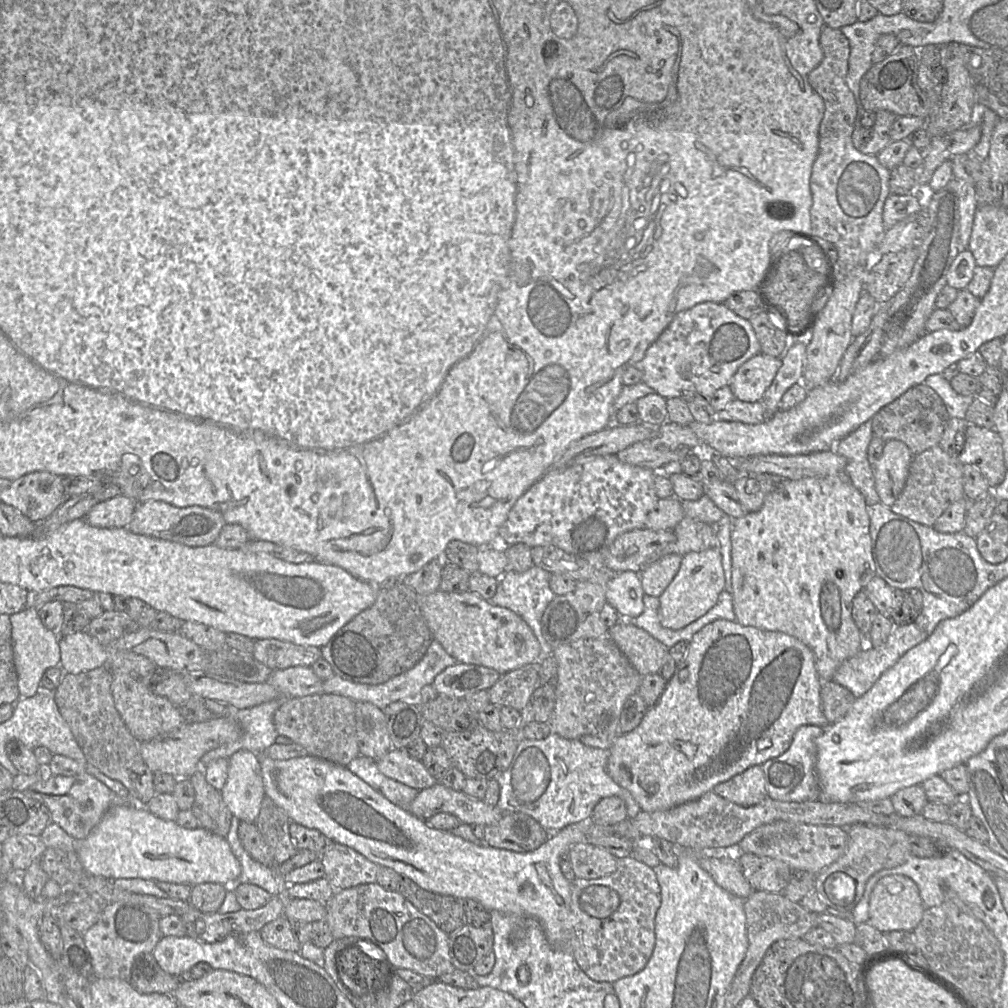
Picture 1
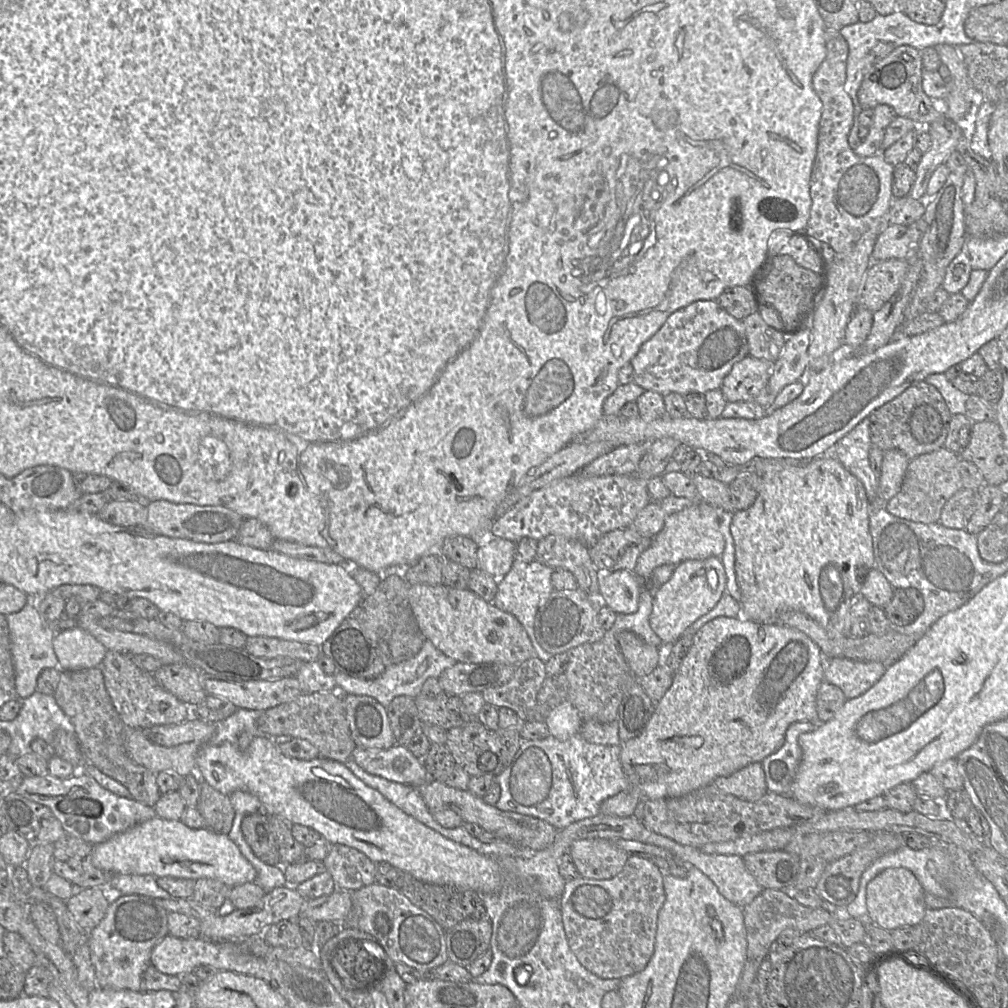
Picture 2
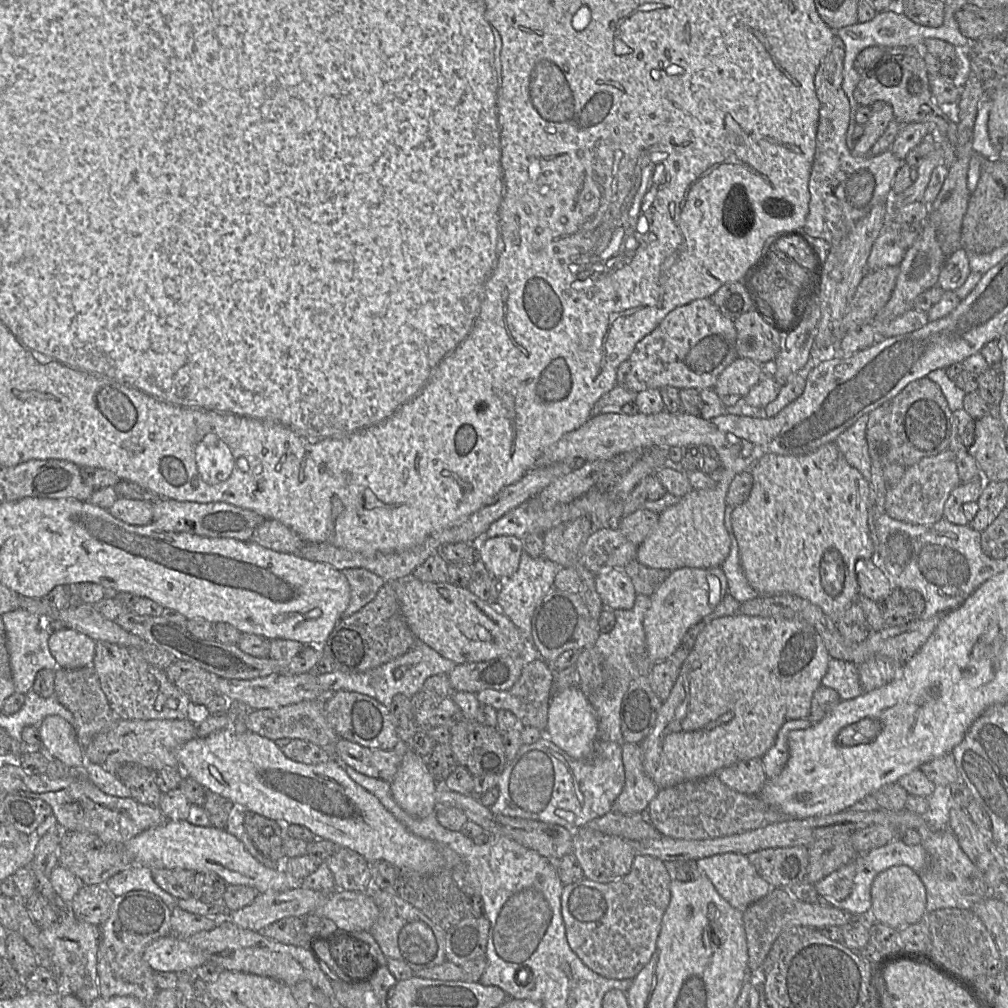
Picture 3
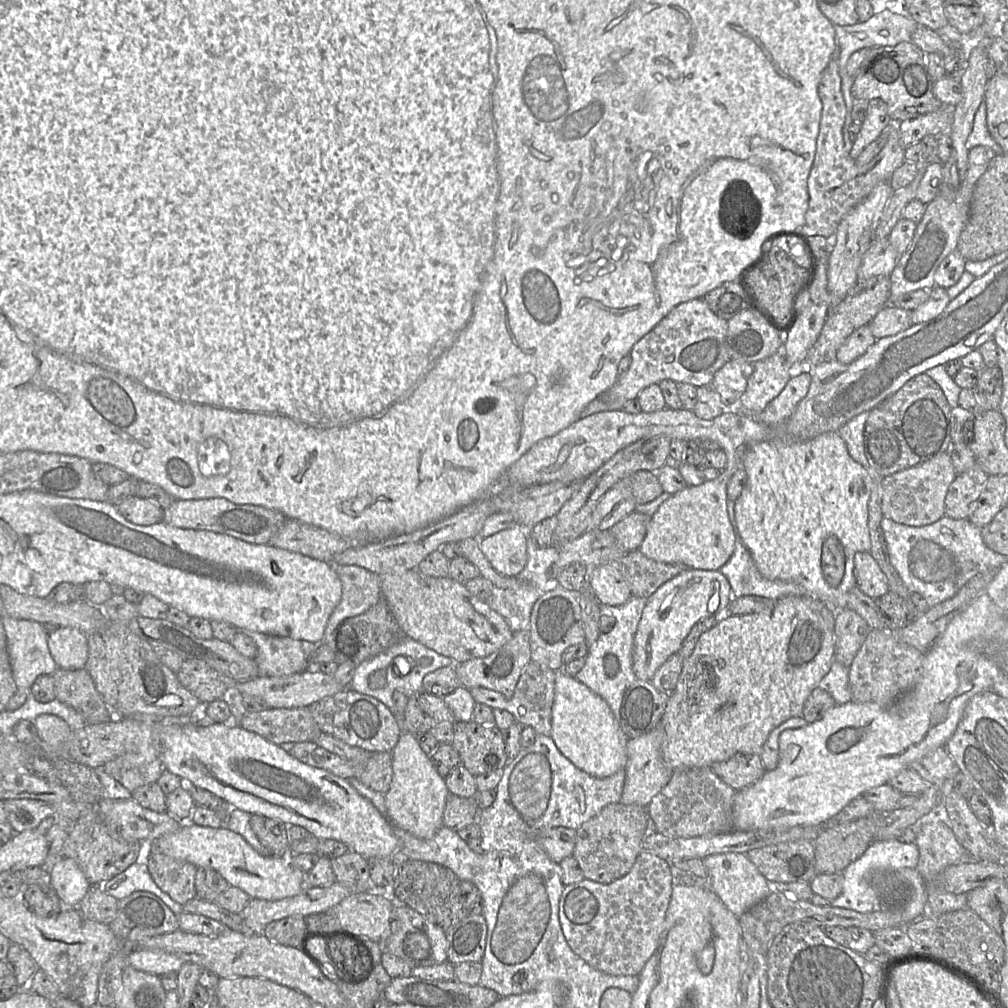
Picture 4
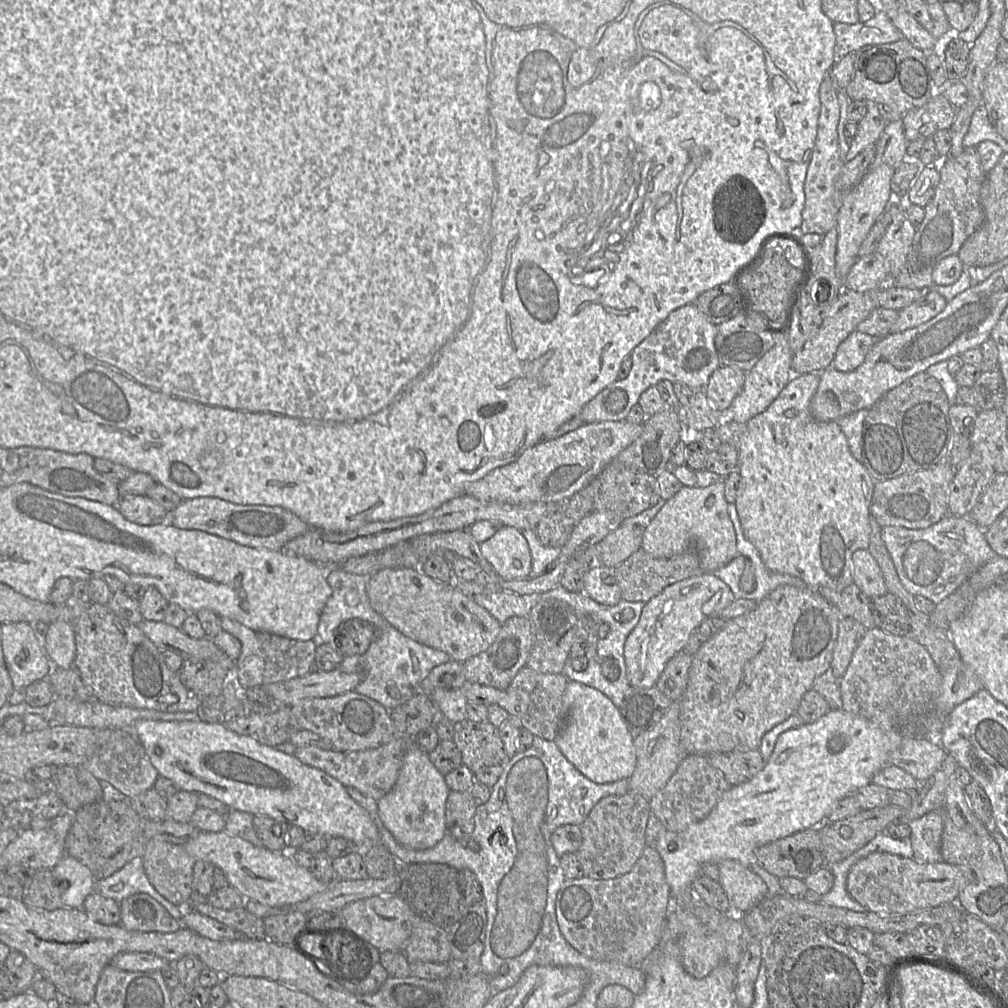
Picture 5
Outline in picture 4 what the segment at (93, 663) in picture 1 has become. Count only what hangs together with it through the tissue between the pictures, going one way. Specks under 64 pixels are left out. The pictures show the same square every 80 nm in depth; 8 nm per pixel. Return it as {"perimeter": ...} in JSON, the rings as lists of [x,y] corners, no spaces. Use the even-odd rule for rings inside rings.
{"perimeter":[[[59,627],[50,632],[48,648],[61,669],[82,669],[88,660],[87,636],[73,627]]]}

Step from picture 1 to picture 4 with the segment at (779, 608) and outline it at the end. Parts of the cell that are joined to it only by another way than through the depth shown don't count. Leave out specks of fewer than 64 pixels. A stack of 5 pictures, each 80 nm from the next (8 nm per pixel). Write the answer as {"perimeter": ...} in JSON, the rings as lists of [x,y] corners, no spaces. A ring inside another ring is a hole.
{"perimeter":[[[826,432],[807,441],[795,441],[774,437],[751,446],[744,455],[742,469],[747,473],[747,483],[740,496],[733,502],[735,522],[743,544],[748,549],[759,573],[768,580],[782,580],[800,585],[811,597],[820,600],[834,610],[840,611],[845,604],[845,596],[856,586],[854,576],[854,556],[857,552],[869,552],[871,540],[867,526],[868,502],[872,491],[872,475],[854,461],[838,432]]]}

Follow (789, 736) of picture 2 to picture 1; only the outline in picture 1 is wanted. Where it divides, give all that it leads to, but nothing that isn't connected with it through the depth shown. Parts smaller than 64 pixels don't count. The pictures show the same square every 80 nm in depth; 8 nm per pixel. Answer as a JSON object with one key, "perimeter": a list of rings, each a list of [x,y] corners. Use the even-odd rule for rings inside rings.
{"perimeter":[[[802,725],[794,734],[789,748],[778,757],[771,758],[761,766],[765,774],[767,796],[786,802],[823,800],[816,771],[817,747],[815,740],[824,728],[816,725]]]}

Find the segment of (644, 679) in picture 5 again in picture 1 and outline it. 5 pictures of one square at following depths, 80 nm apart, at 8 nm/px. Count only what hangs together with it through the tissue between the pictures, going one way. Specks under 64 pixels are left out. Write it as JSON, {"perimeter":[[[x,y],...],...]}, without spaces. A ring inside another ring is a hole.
{"perimeter":[[[718,547],[700,552],[689,552],[682,556],[680,568],[659,596],[659,621],[664,628],[679,630],[703,616],[717,602],[724,590],[725,577]]]}

